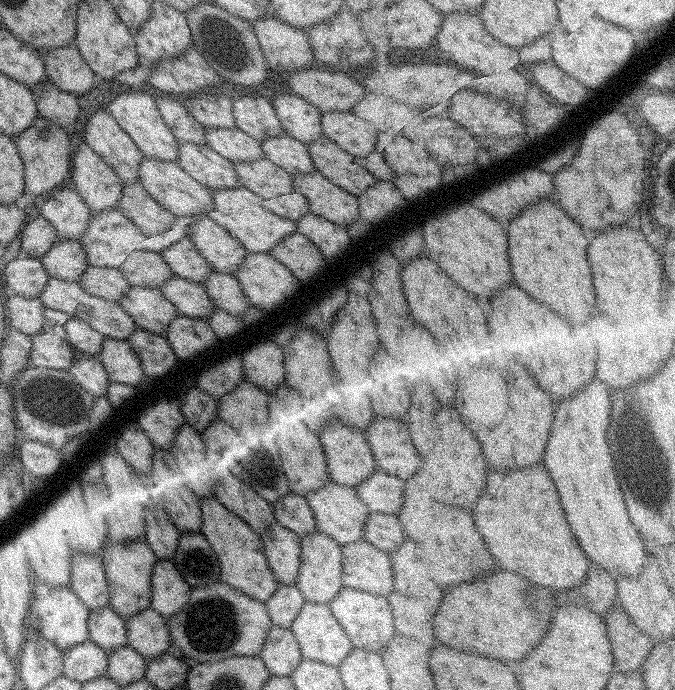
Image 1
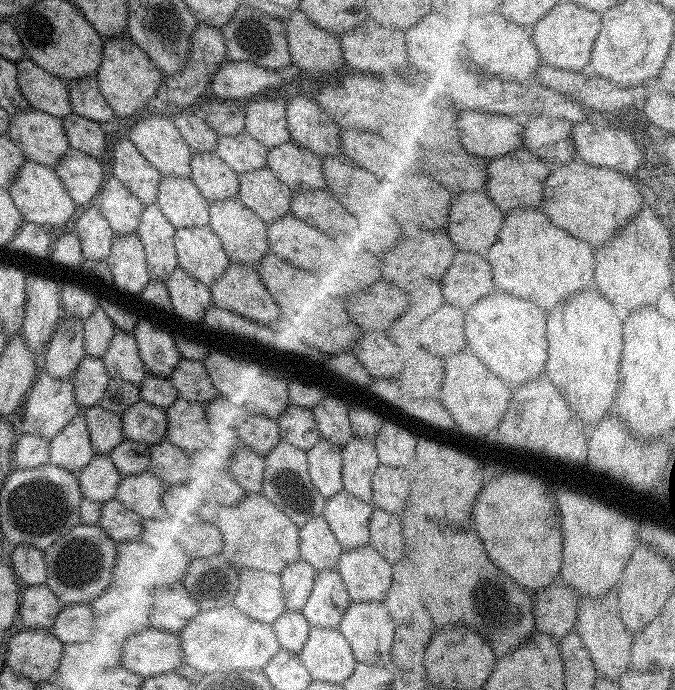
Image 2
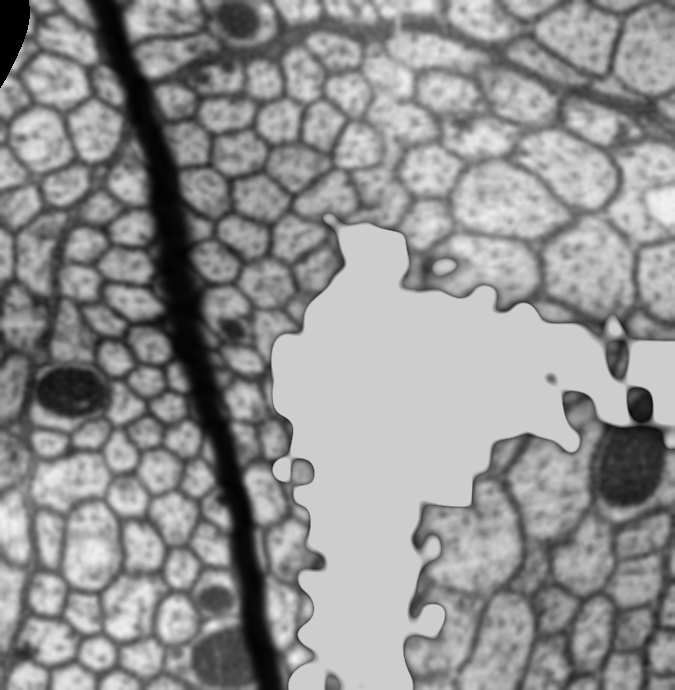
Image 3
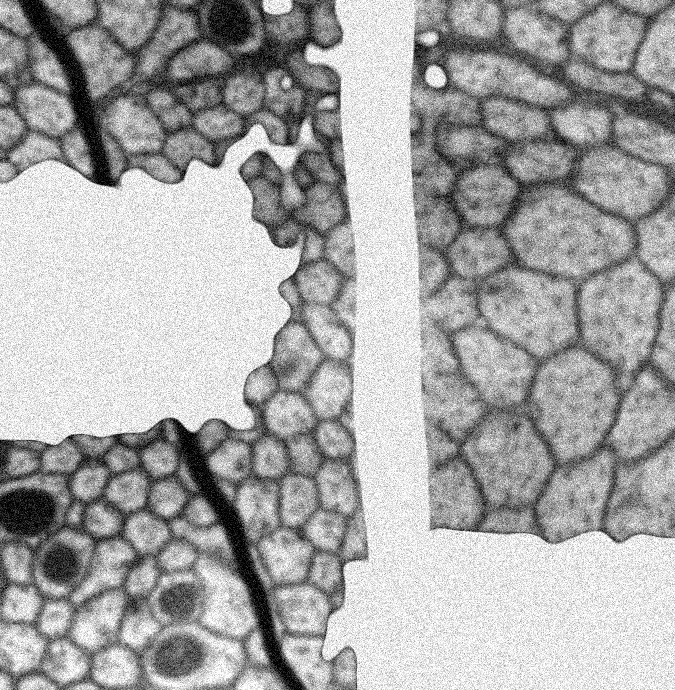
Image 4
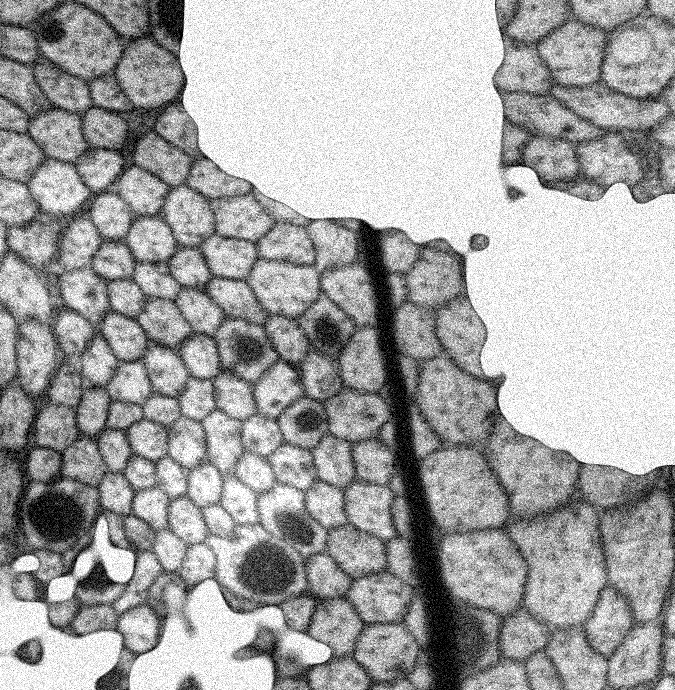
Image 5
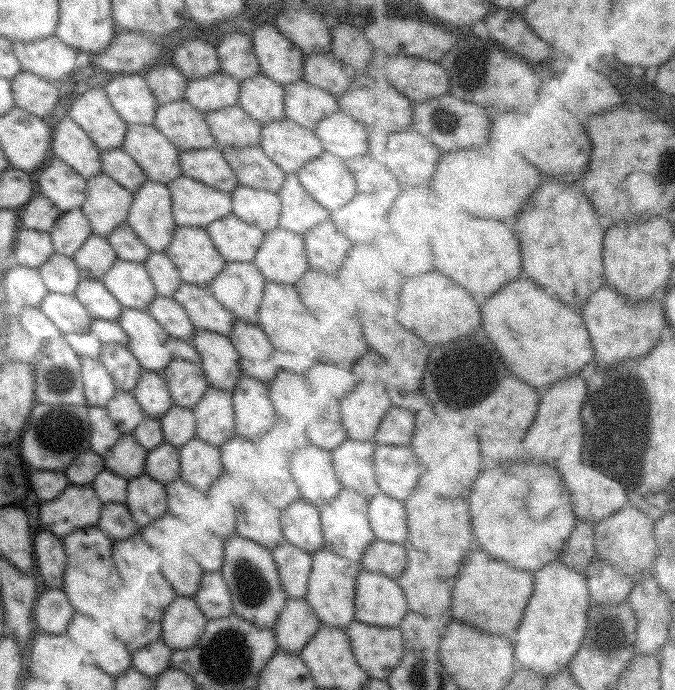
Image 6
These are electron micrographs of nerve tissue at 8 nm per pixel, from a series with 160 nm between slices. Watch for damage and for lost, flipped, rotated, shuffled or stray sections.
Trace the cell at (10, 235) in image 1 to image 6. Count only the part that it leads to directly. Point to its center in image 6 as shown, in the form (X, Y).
(12, 190)

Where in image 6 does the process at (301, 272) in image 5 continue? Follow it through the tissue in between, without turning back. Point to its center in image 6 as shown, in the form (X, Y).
(191, 250)

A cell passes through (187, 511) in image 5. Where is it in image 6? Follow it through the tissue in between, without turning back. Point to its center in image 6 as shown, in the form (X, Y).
(184, 501)

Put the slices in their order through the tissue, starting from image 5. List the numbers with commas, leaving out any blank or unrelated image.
5, 2, 4, 1, 3, 6

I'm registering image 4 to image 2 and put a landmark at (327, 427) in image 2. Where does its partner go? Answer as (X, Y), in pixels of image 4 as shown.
(263, 472)

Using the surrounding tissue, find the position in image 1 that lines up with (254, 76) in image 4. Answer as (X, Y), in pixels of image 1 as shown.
(268, 111)

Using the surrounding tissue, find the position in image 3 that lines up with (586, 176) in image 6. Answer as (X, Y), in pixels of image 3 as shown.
(607, 188)

